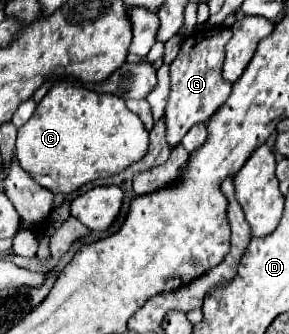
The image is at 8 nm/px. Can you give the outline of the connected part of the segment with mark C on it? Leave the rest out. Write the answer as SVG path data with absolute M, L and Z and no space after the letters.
M63 77L53 83L47 95L37 105L33 117L17 133L17 159L25 171L37 179L43 187L49 187L53 193L71 193L81 185L115 175L135 163L145 155L149 145L149 133L145 131L141 119L125 107L125 101L113 93L95 93L87 91L77 79Z

